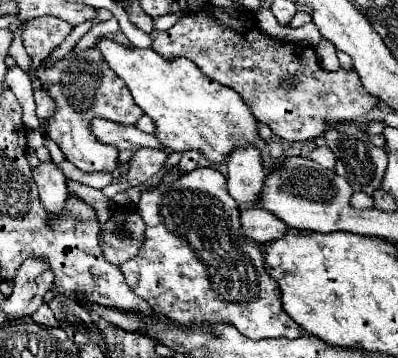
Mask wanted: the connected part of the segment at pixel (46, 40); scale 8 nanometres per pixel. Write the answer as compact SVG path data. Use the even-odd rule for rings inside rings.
M40 16L22 24L22 42L28 56L32 58L28 70L30 76L36 74L38 64L42 64L42 58L46 58L54 50L54 46L60 46L72 30L72 24L52 16Z

